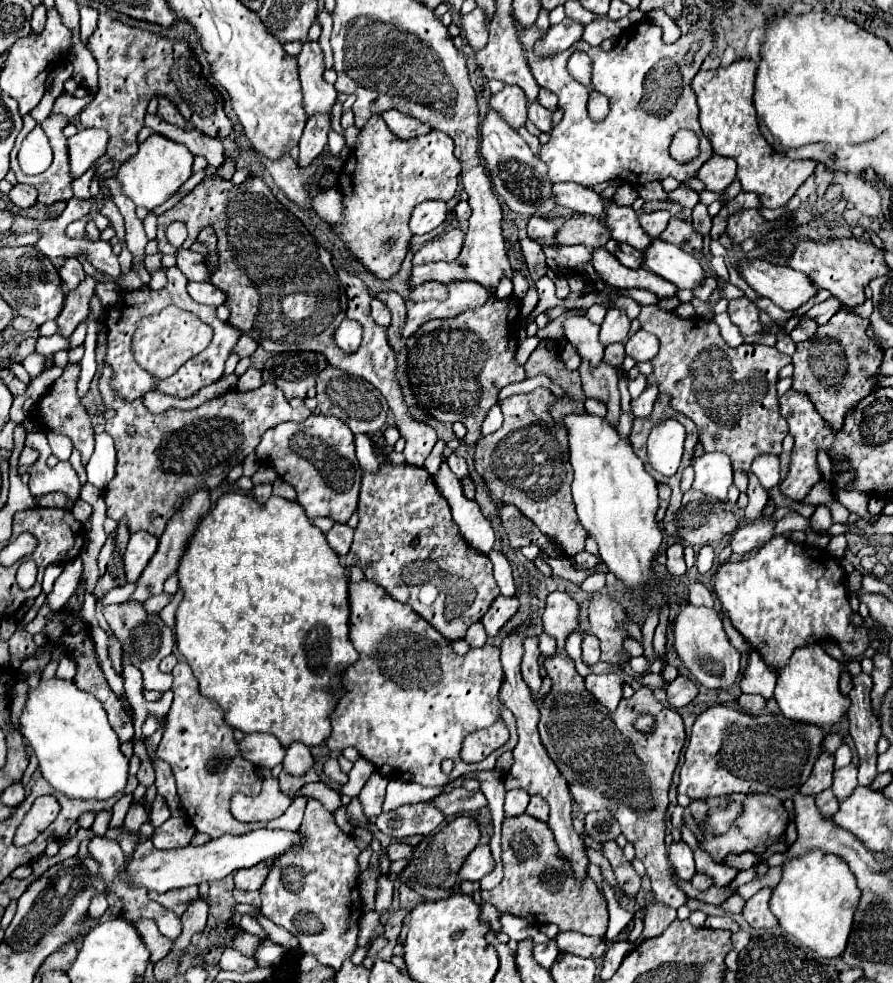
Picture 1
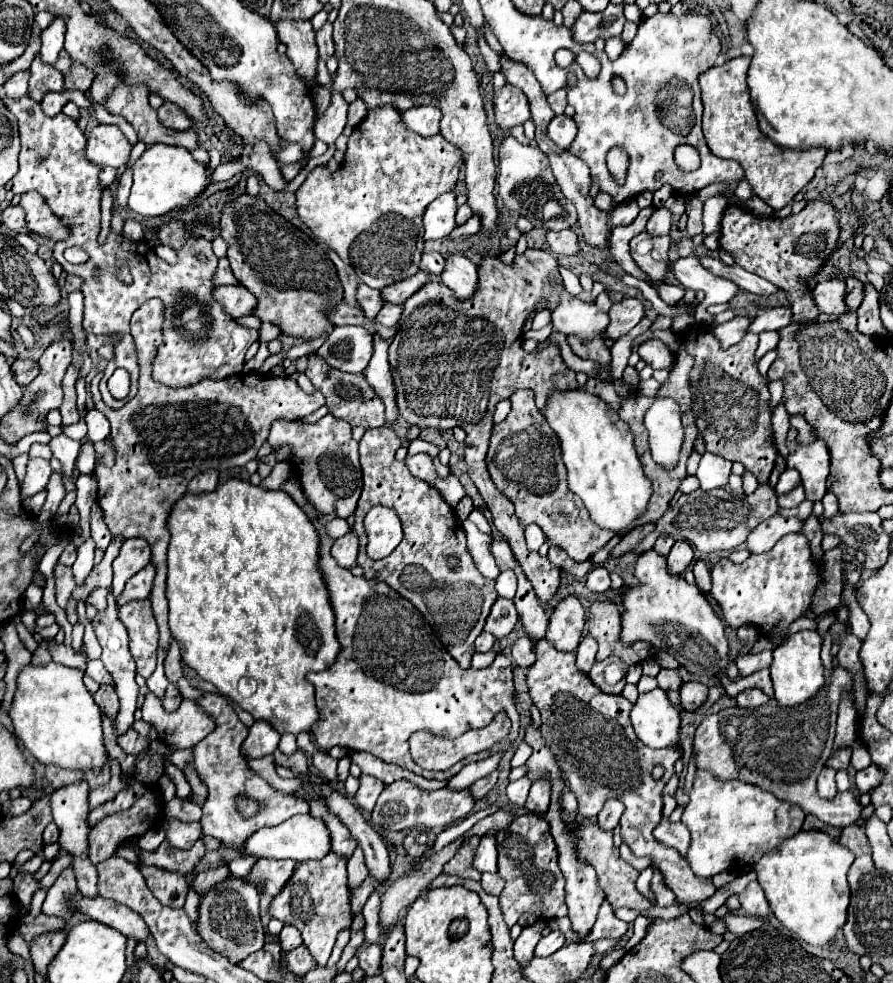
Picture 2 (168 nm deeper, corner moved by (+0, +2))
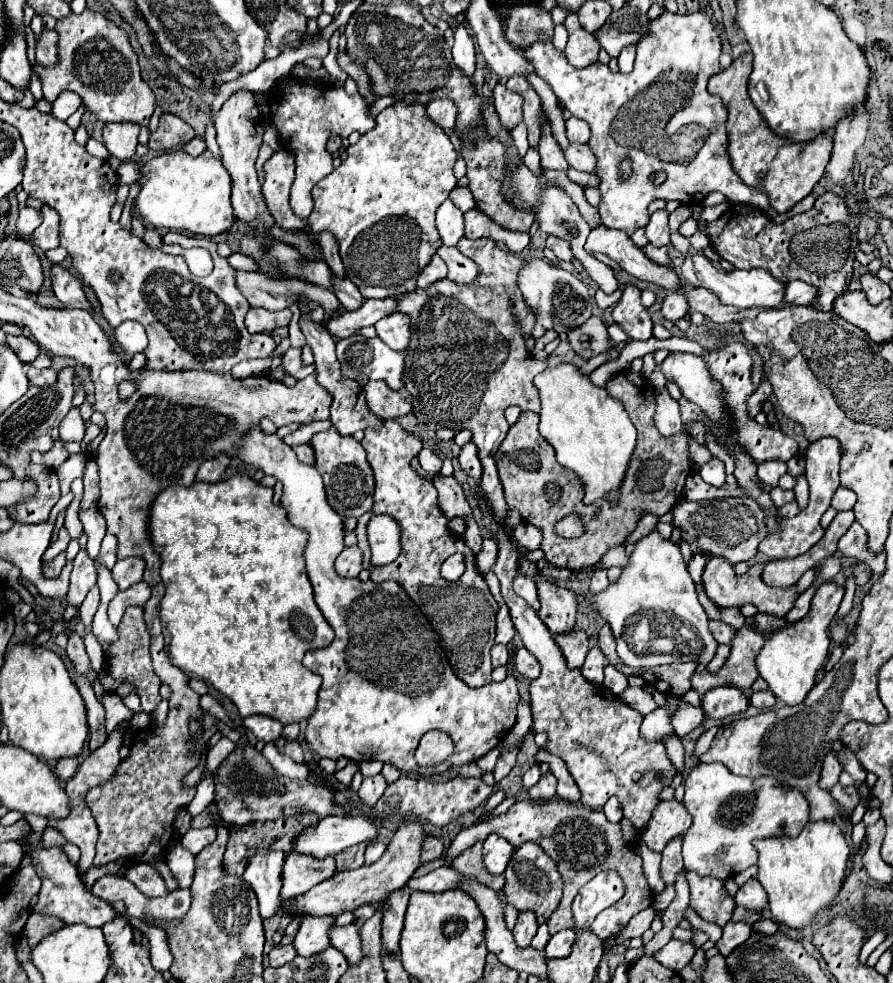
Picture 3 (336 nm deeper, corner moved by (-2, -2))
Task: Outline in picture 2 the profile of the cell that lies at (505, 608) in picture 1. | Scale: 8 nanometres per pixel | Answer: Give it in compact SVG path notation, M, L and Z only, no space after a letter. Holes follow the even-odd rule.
M498 598L490 610L490 616L486 618L484 630L492 632L494 638L502 640L504 636L508 636L512 632L512 628L518 622L518 612L512 600L506 598Z

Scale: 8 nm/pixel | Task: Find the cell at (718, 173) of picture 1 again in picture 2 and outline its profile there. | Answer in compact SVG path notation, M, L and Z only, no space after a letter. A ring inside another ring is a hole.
M812 200L804 210L786 218L758 216L746 206L730 204L724 210L720 224L720 248L730 252L736 264L744 270L766 278L778 288L784 288L794 314L792 322L808 322L814 320L820 310L812 302L810 292L806 292L806 282L836 248L838 230L834 208L824 200Z

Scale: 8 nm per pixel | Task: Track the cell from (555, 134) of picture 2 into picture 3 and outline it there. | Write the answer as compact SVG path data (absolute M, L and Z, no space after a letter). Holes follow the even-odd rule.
M570 144L570 148L564 152L570 168L576 168L580 172L596 174L596 156L586 144Z

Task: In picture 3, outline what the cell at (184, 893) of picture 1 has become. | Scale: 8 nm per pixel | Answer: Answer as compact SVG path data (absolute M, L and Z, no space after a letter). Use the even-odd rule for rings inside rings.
M132 864L126 874L124 874L140 892L144 892L144 896L148 898L158 898L158 896L166 896L166 884L162 880L162 876L150 866L150 864Z

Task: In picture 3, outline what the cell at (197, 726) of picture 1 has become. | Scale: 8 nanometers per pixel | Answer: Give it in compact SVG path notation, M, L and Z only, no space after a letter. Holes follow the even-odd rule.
M260 850L250 864L246 866L244 880L254 888L258 902L260 902L260 916L272 918L280 908L280 888L282 888L282 864L284 852L268 852Z

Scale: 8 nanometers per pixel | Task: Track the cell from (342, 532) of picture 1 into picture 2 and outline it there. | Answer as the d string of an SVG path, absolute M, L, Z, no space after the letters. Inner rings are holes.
M352 530L334 540L332 556L342 568L352 568L356 564L356 554L358 554L358 536L354 536Z

